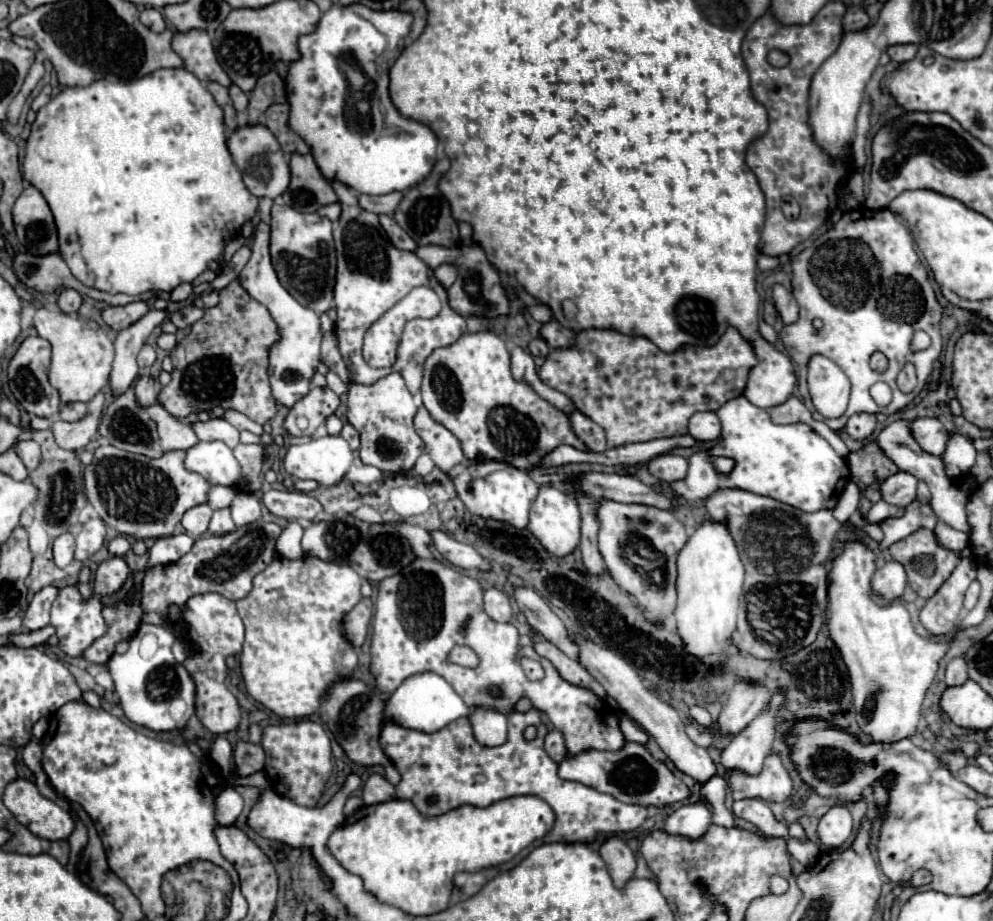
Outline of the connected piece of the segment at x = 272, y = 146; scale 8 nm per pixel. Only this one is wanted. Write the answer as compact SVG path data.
M260 123L238 127L228 137L226 145L228 145L228 151L234 159L234 163L242 171L244 183L252 195L274 199L286 191L286 187L290 183L290 169L288 169L288 163L284 161L284 153L280 149L280 143L276 141L276 137L272 135L272 131L268 127L264 127Z

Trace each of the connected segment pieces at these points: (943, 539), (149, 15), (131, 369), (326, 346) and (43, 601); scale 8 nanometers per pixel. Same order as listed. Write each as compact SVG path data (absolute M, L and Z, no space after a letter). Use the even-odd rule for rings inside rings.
M942 521L936 523L934 535L936 535L938 543L944 545L946 549L962 551L964 547L968 547L968 533L962 533L962 531L956 531L956 529L948 529L948 525L942 523Z
M154 7L144 9L144 11L140 13L140 21L142 21L148 29L152 29L154 33L162 33L162 31L166 29L166 21L164 21L162 13L160 13L160 11L156 11Z
M152 309L148 311L140 321L132 323L128 329L118 331L114 347L116 347L116 357L112 363L112 373L108 379L108 387L114 397L122 395L132 379L138 375L138 365L136 365L136 355L140 353L142 345L146 343L148 335L156 325L160 325L166 319L166 311Z
M328 331L324 333L322 337L322 347L320 347L320 361L324 365L328 365L330 371L334 371L346 385L350 385L350 377L348 377L348 369L340 357L340 351L338 351L338 341L336 341L336 335L334 331Z
M44 587L42 591L38 591L32 599L32 603L28 605L26 609L26 615L24 615L24 627L28 627L30 631L36 631L36 629L42 629L50 623L50 605L52 601L56 599L58 591L56 587Z

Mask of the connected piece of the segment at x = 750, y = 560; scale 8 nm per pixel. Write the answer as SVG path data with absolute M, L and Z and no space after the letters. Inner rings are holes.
M740 489L716 491L706 499L706 509L714 521L728 525L746 569L742 613L732 637L734 645L758 659L784 659L812 645L824 625L828 603L826 563L842 523L836 521L832 511L806 513Z

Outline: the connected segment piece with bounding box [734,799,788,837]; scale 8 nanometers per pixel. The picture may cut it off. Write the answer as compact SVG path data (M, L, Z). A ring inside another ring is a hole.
M762 799L734 801L734 815L754 823L766 837L788 837L788 827L774 819L772 811Z

